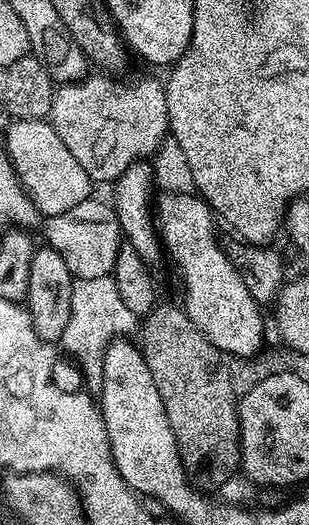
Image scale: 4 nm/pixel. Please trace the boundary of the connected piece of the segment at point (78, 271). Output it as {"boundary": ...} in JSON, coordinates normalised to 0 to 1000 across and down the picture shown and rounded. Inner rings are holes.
{"boundary":[[[291,377],[256,385],[256,392],[230,392],[230,400],[204,408],[155,413],[142,425],[142,463],[191,484],[204,484],[204,499],[217,499],[239,528],[333,530],[369,516],[398,451],[362,387],[340,383],[337,389],[327,381]]]}

